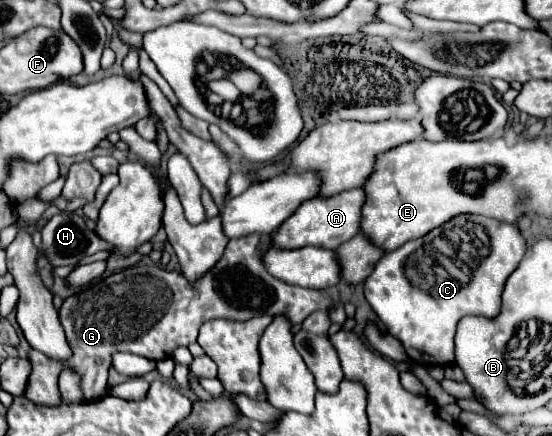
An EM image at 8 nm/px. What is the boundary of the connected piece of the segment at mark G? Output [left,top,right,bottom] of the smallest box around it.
[26,234,334,406]

